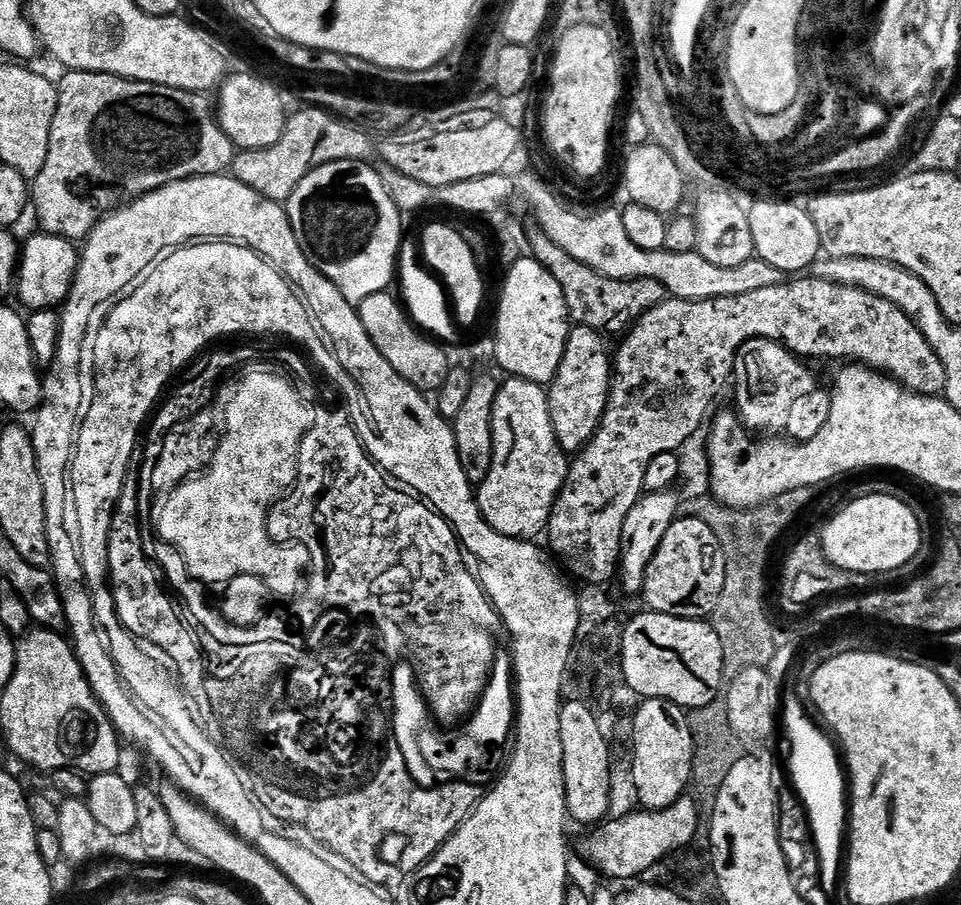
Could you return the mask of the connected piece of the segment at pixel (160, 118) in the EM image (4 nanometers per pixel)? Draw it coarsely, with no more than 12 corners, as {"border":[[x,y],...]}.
{"border":[[58,80],[43,231],[80,242],[125,202],[219,176],[238,149],[207,95]]}

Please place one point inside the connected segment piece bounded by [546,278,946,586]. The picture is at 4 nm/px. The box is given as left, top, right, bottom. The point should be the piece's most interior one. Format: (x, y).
(675, 360)

